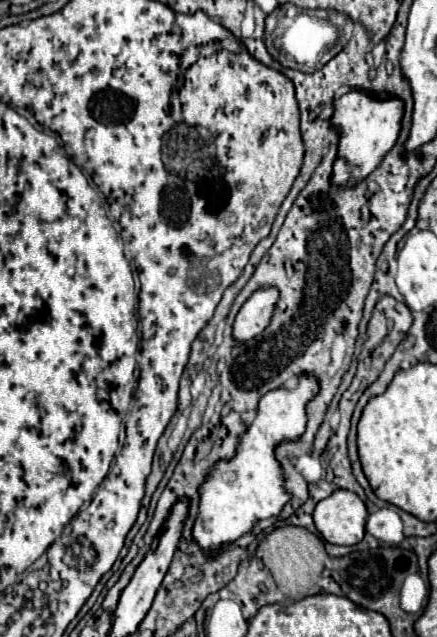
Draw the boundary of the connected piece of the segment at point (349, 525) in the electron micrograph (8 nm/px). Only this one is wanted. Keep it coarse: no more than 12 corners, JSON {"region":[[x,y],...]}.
{"region":[[335,490],[313,512],[327,542],[363,540],[367,512],[355,492]]}

